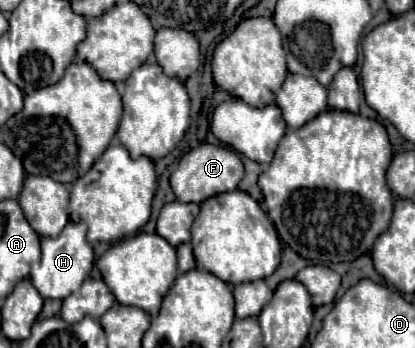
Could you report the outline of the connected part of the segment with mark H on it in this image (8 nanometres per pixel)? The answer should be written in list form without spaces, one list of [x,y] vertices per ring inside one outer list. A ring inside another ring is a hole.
[[[68,222],[60,232],[60,238],[42,238],[42,258],[30,270],[30,280],[40,292],[40,296],[62,300],[68,294],[80,290],[82,282],[88,278],[94,264],[94,252],[86,240],[86,230],[88,226],[84,222]]]

